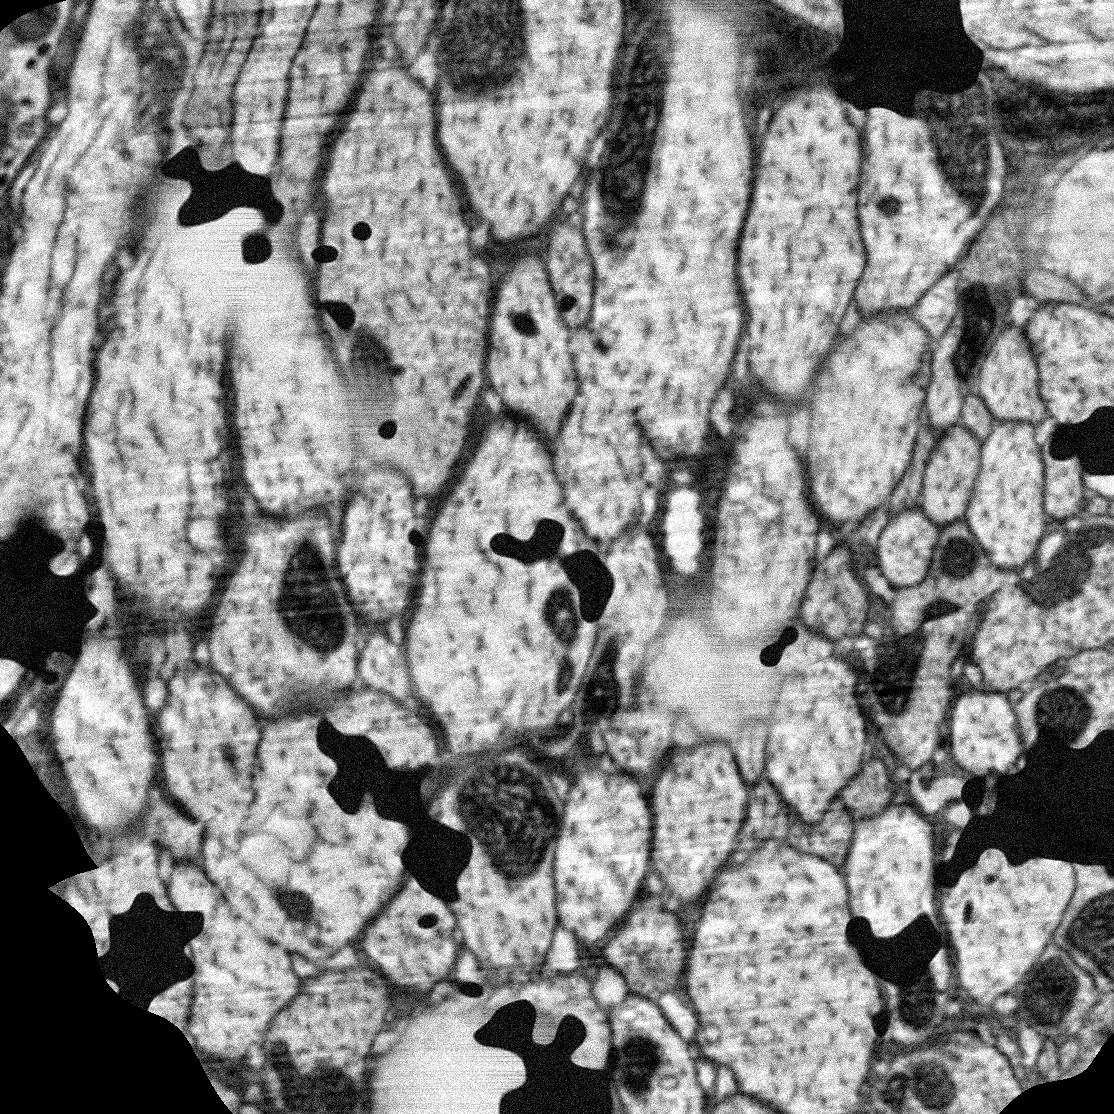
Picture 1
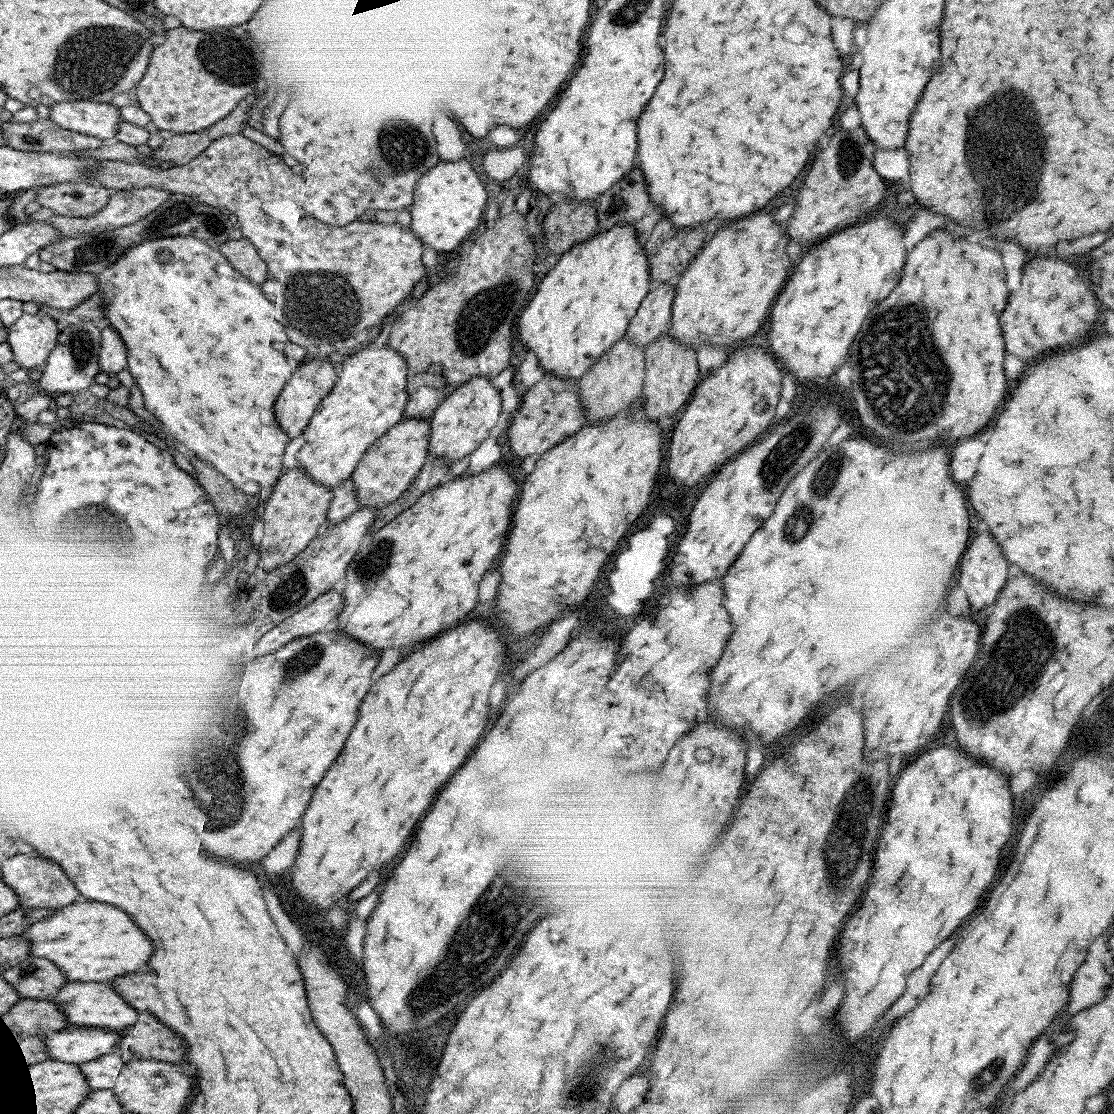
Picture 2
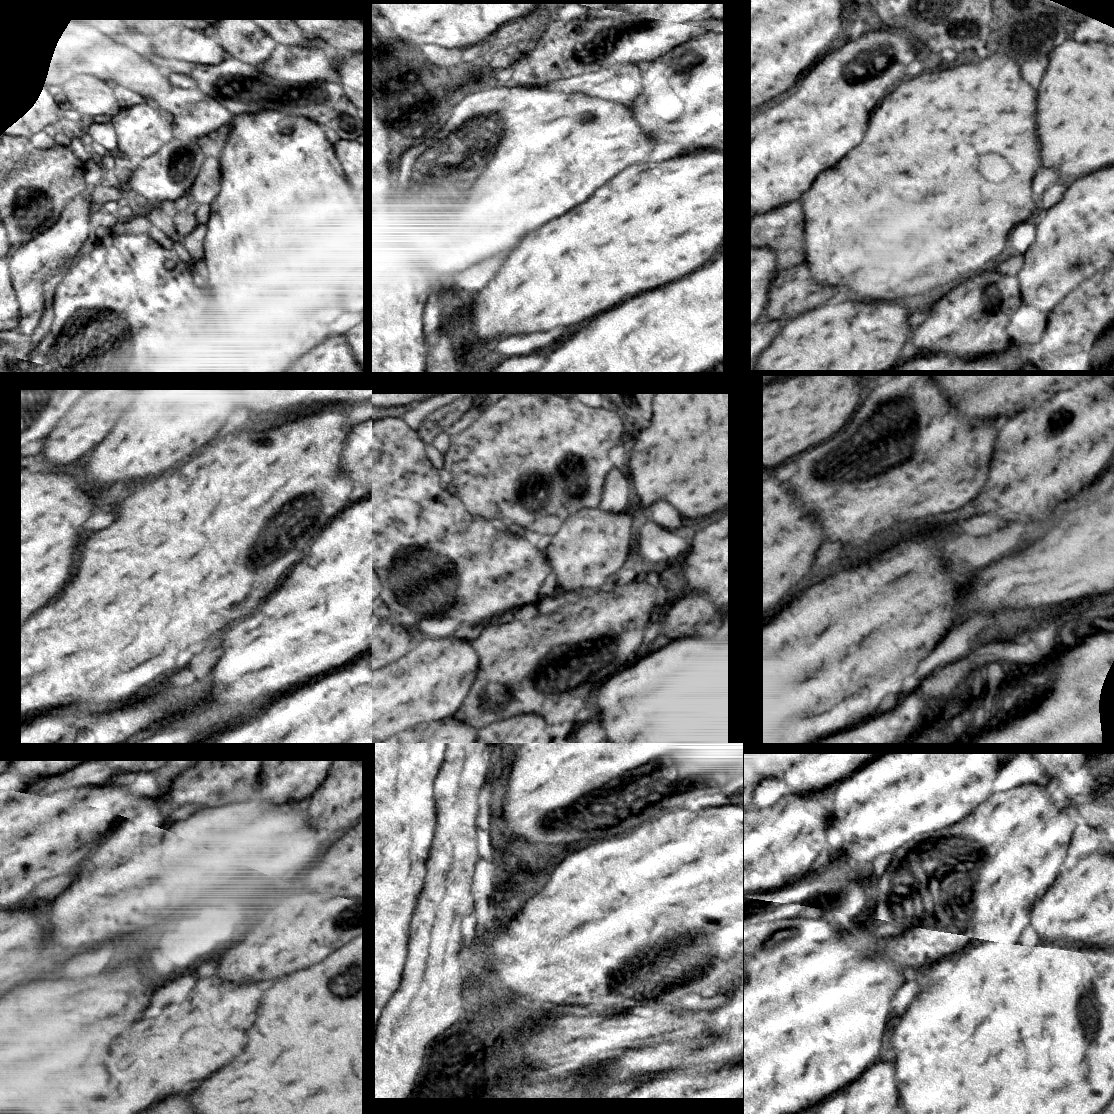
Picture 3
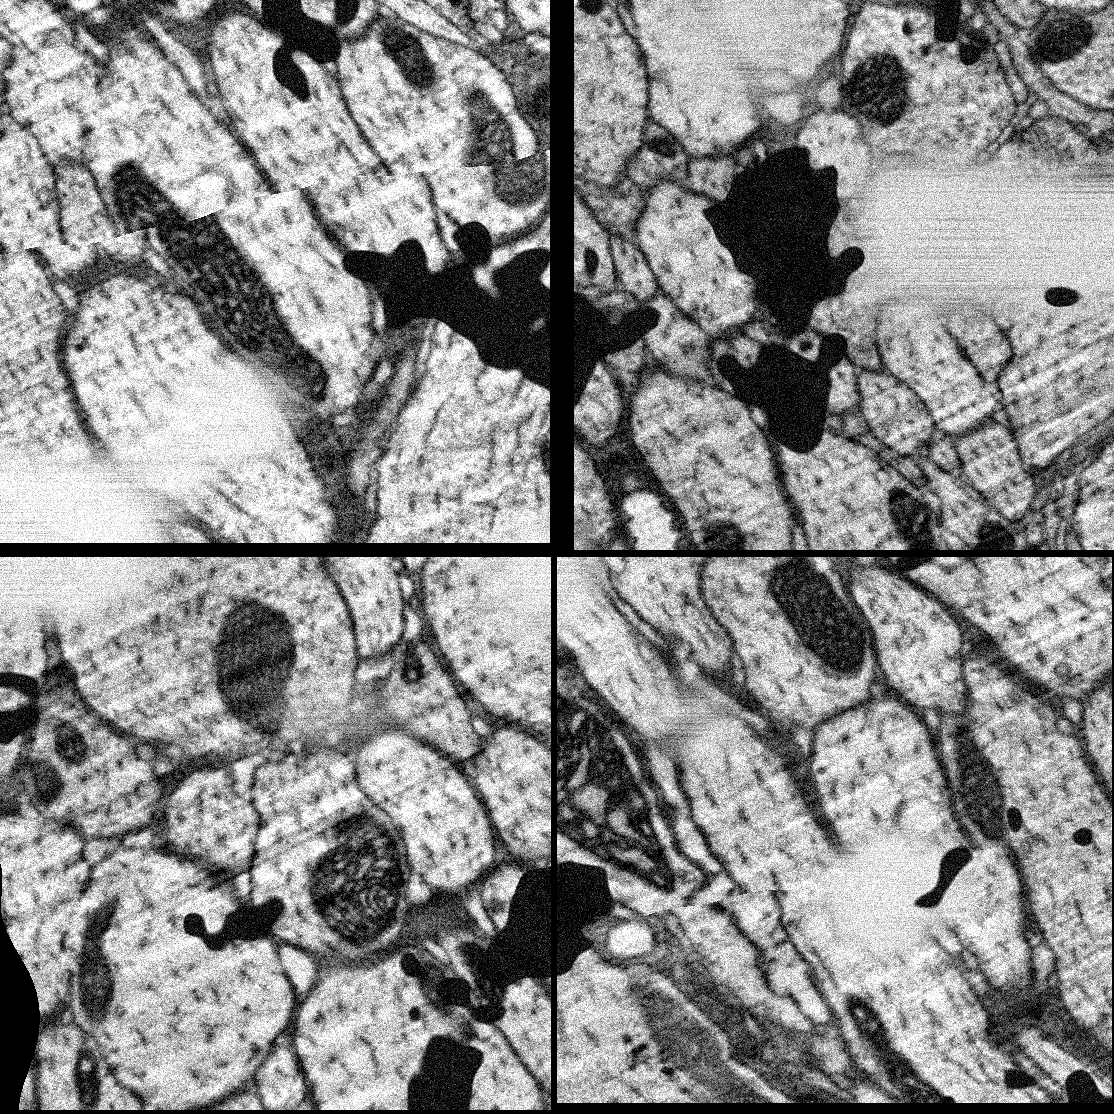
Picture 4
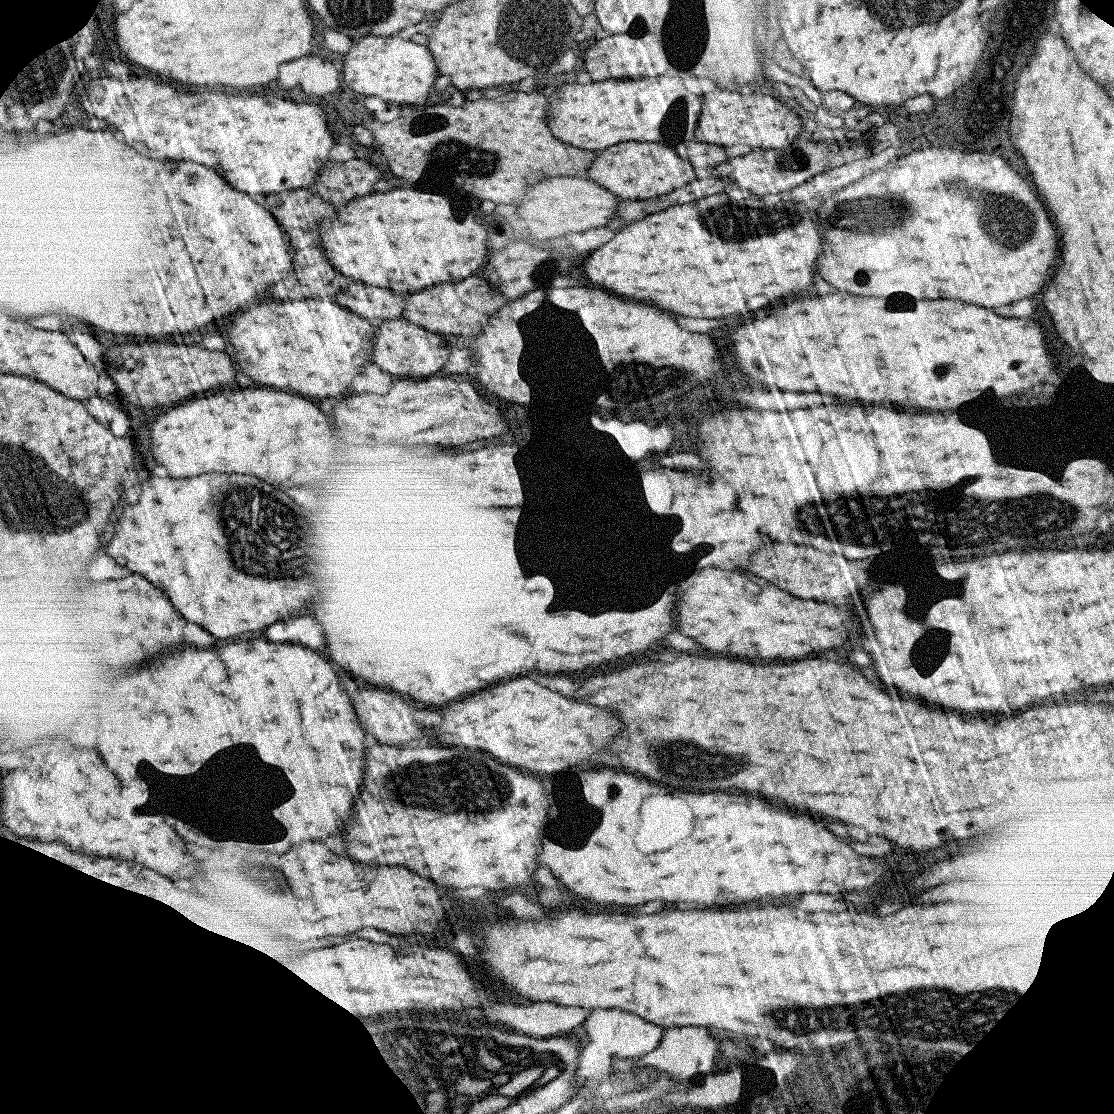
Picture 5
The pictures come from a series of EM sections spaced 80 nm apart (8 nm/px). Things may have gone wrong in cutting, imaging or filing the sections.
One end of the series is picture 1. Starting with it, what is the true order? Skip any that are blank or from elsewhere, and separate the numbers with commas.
1, 3, 2, 4, 5

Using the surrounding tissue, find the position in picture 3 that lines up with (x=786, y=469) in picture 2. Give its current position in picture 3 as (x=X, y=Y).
(x=354, y=931)

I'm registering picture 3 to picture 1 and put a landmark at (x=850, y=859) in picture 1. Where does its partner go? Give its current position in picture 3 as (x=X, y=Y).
(x=795, y=189)

